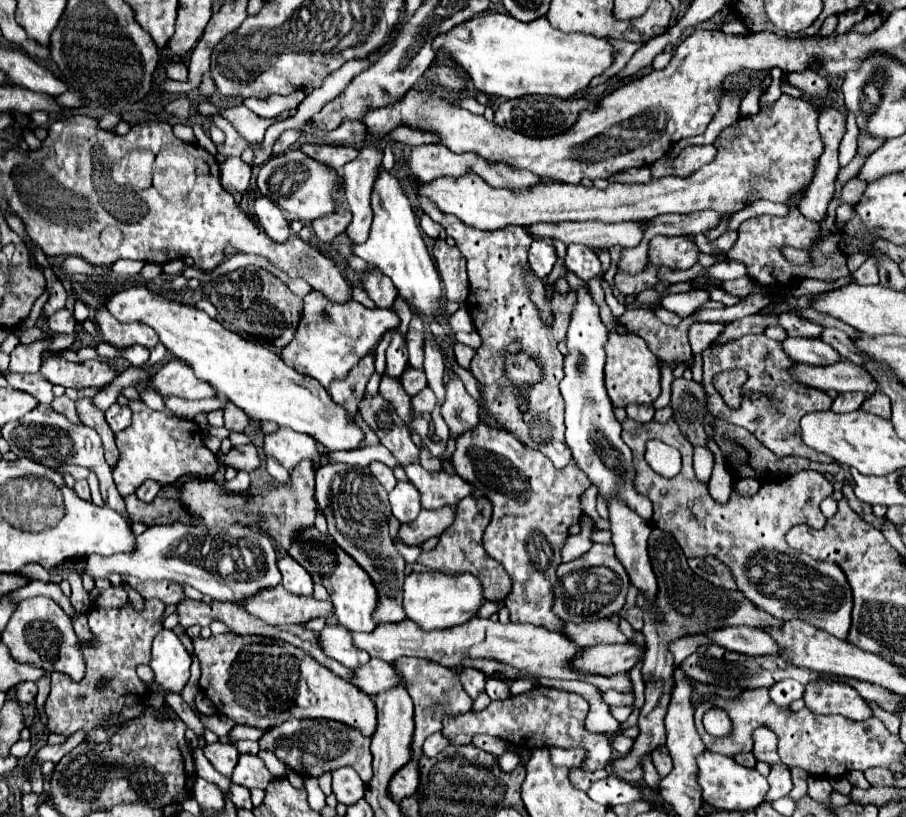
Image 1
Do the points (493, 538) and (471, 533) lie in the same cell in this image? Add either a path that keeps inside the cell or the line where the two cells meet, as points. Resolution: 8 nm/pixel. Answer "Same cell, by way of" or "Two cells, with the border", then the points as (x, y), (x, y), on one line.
Two cells, with the border (485, 496), (485, 498), (491, 501), (492, 516), (482, 537), (484, 549), (489, 556), (492, 556), (505, 567), (509, 575)

